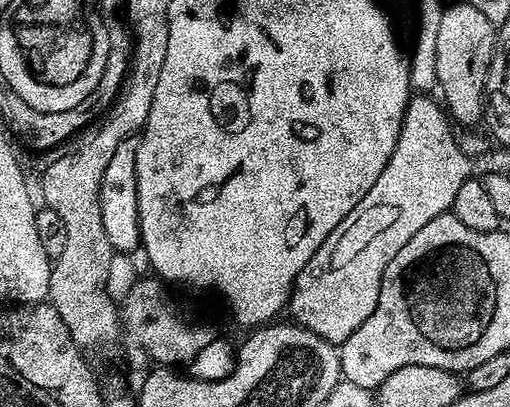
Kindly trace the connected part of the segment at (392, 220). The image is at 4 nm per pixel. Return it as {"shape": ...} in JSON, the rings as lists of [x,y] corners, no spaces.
{"shape":[[[432,96],[409,97],[408,107],[404,113],[404,127],[400,130],[398,144],[394,148],[392,159],[388,161],[386,168],[382,168],[382,176],[378,176],[378,180],[374,180],[374,188],[370,188],[370,192],[366,192],[366,196],[362,196],[362,200],[356,205],[354,212],[350,212],[350,216],[346,216],[346,220],[342,220],[342,224],[338,224],[338,228],[334,228],[334,232],[330,232],[330,236],[326,236],[322,248],[318,248],[318,252],[314,252],[314,256],[310,256],[310,264],[306,264],[306,268],[302,268],[302,272],[296,277],[296,283],[292,285],[292,295],[288,297],[286,307],[287,313],[292,313],[291,321],[295,325],[305,326],[310,332],[322,336],[322,340],[333,344],[345,342],[350,336],[350,332],[355,332],[357,328],[362,328],[362,324],[366,324],[366,316],[370,316],[370,312],[374,312],[374,308],[378,304],[378,292],[382,288],[382,276],[386,272],[390,260],[394,260],[394,256],[398,256],[398,252],[402,252],[402,248],[406,248],[406,244],[410,240],[410,236],[414,236],[414,232],[419,232],[423,226],[430,224],[430,220],[434,220],[434,216],[451,211],[454,196],[458,196],[458,188],[462,188],[462,184],[466,184],[466,180],[473,173],[473,163],[469,156],[464,154],[457,135],[452,135],[454,126],[445,107],[437,99],[436,102]]]}

